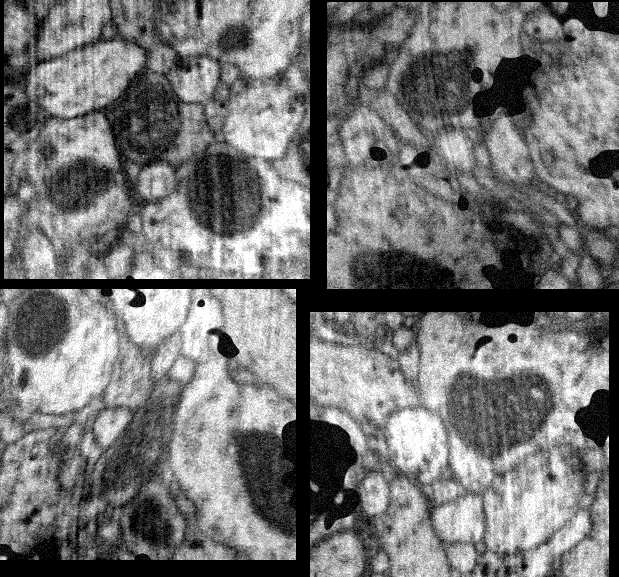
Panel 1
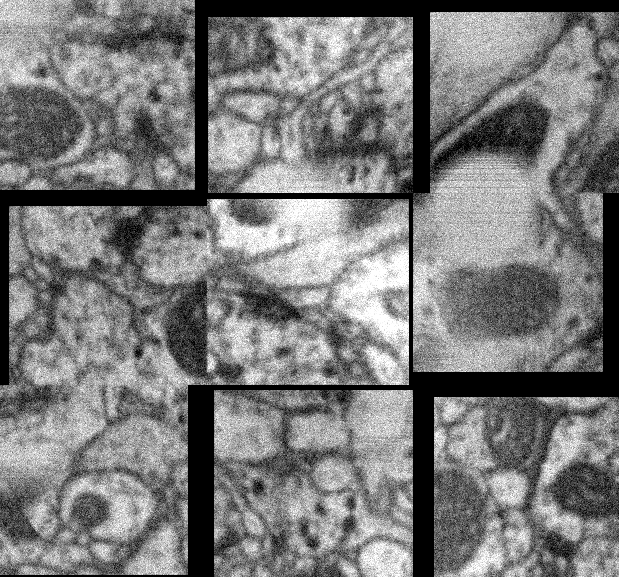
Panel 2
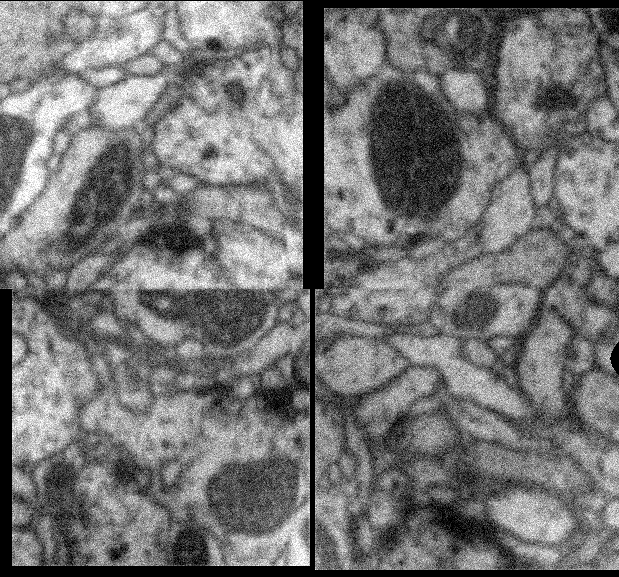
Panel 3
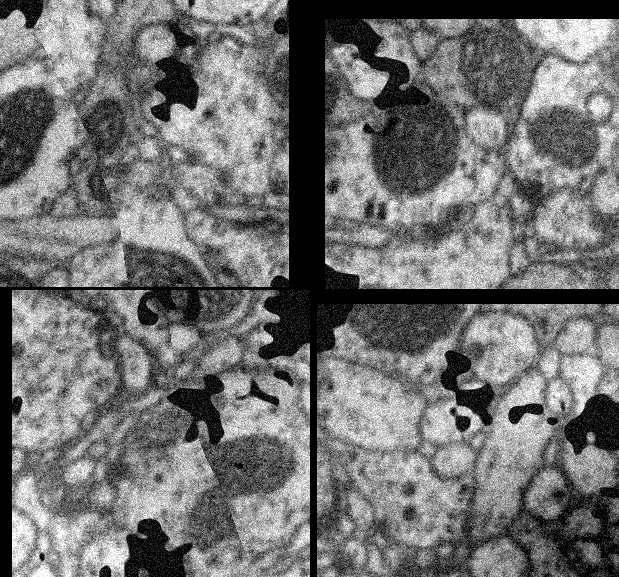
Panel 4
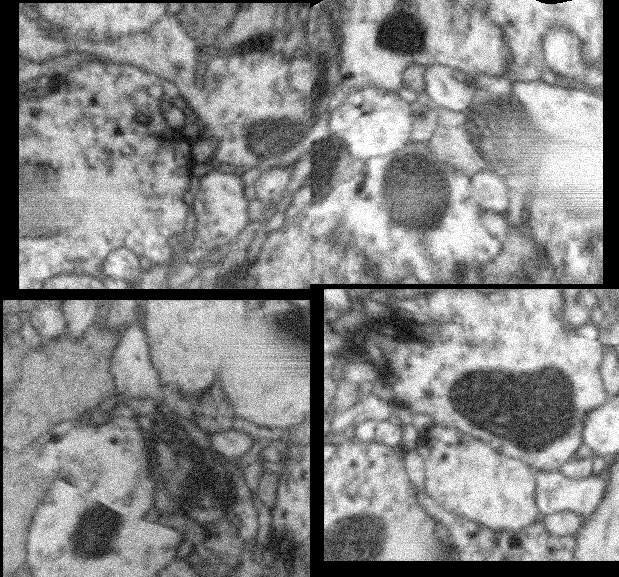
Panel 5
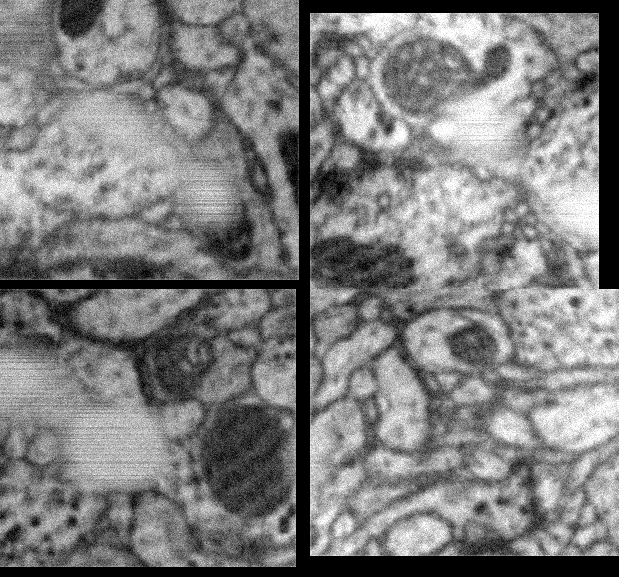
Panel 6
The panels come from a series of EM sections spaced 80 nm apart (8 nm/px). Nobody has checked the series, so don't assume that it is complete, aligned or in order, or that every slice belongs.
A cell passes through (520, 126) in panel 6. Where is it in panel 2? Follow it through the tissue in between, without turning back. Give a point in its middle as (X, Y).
(381, 363)

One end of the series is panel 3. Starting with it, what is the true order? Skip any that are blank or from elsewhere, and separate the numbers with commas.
3, 6, 2, 4, 1, 5

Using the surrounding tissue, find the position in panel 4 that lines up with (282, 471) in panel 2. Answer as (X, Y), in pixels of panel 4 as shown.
(400, 460)

